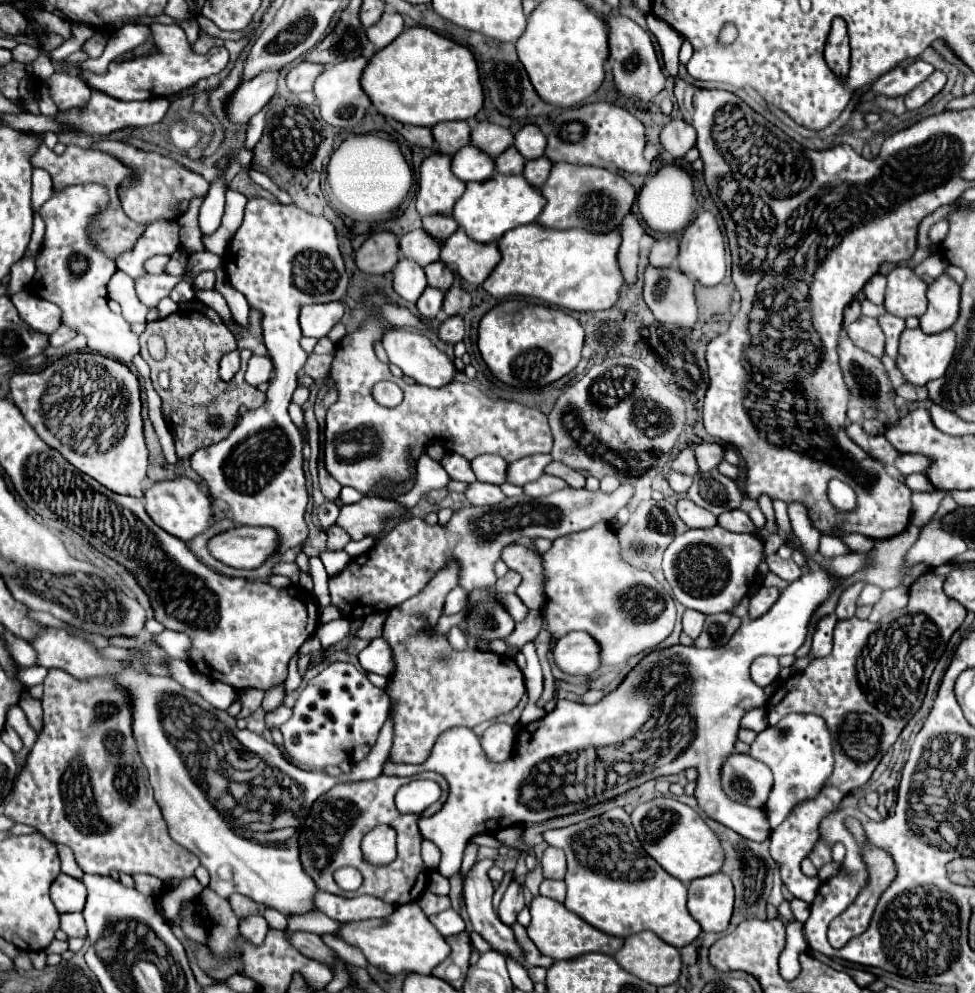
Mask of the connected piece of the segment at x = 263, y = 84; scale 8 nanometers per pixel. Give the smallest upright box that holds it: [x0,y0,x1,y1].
[227,68,283,124]

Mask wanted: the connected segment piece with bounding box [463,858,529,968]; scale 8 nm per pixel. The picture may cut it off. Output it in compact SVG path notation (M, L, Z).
M487 858L487 860L483 860L483 862L475 864L475 866L471 868L469 876L463 880L463 898L465 898L465 906L467 906L467 912L469 912L469 918L471 918L473 930L475 930L477 934L481 934L481 936L489 942L491 950L499 952L499 954L501 954L501 956L505 956L505 958L509 958L509 956L511 956L517 964L521 964L523 968L529 968L529 964L525 962L525 954L523 954L523 950L519 948L519 944L517 944L517 940L515 940L513 930L511 930L509 926L505 926L505 924L499 920L497 912L493 910L491 898L493 898L495 888L493 888L493 884L491 884L489 876L487 876L487 870L489 870L491 866L493 866L493 860L491 860L491 858Z

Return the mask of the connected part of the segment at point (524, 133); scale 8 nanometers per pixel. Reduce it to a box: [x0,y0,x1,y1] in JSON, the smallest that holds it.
[515,124,547,160]

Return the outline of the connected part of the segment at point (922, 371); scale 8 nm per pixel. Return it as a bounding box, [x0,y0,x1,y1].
[897,328,955,384]

